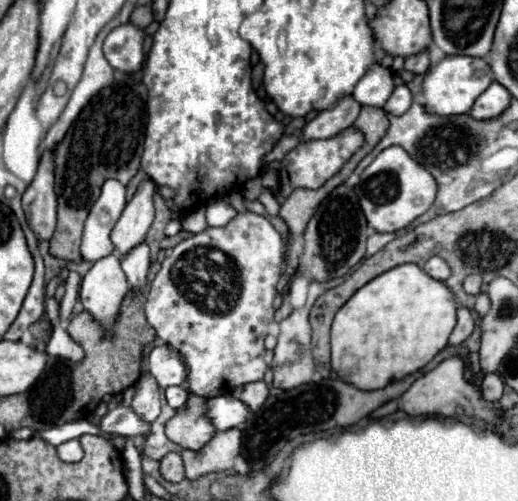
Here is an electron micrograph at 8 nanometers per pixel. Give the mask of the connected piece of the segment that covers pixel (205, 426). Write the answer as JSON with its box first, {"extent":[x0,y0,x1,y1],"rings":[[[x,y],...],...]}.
{"extent":[166,392,216,450],"rings":[[[190,392],[186,402],[188,408],[180,410],[166,424],[166,436],[182,450],[200,450],[216,434],[210,420],[204,416],[204,402],[206,398],[200,398]]]}

